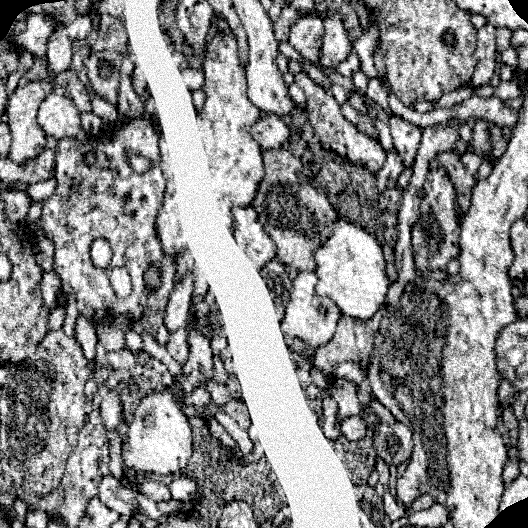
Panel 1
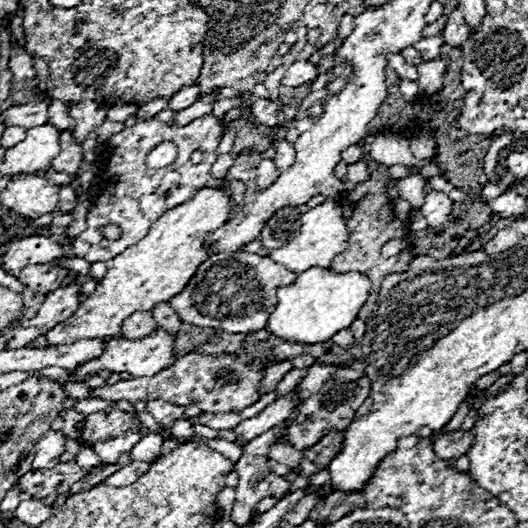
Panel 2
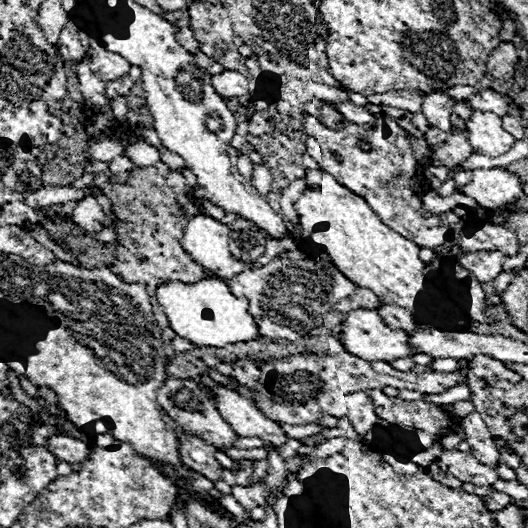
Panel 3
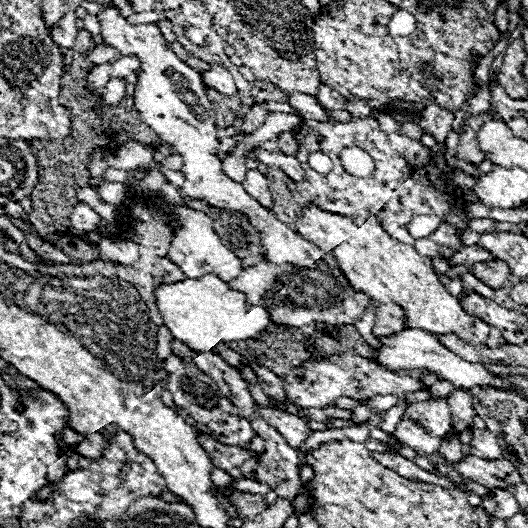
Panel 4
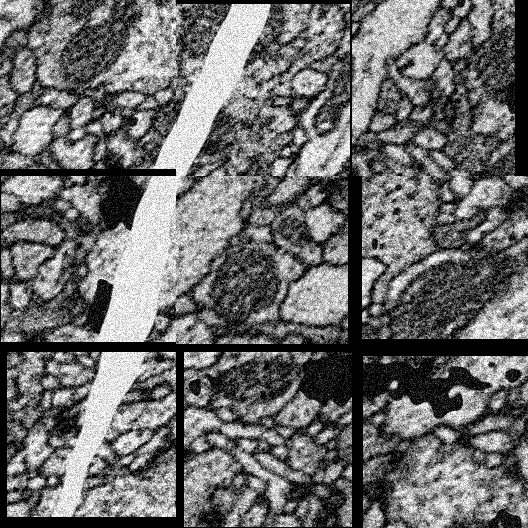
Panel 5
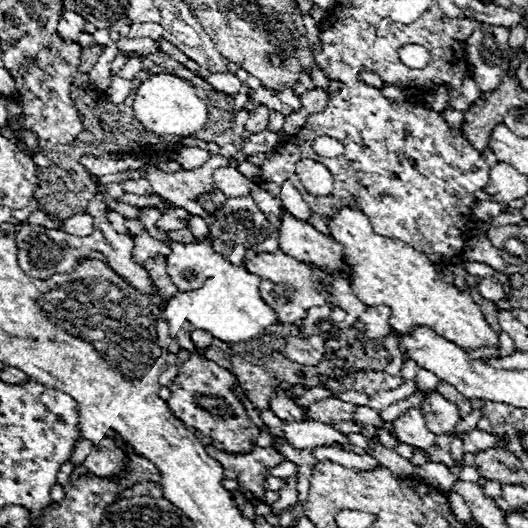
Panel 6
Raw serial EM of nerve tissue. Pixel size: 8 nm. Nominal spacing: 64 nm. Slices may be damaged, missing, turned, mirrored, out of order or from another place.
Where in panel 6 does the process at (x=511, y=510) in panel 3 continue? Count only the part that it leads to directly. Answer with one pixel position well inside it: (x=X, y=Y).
(x=520, y=527)

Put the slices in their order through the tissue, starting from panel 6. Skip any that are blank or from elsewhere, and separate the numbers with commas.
6, 1, 4, 2, 3, 5

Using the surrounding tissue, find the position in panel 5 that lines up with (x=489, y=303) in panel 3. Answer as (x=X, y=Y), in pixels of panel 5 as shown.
(x=23, y=298)

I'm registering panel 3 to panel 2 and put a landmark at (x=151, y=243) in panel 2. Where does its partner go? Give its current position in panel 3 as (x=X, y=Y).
(x=375, y=233)

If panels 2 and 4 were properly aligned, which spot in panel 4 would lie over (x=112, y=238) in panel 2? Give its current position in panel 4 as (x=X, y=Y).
(x=422, y=231)

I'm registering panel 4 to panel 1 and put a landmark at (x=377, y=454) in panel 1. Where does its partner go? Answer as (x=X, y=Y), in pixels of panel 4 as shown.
(x=46, y=227)

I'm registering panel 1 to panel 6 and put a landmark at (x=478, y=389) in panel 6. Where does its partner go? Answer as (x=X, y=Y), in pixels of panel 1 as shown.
(x=265, y=14)

